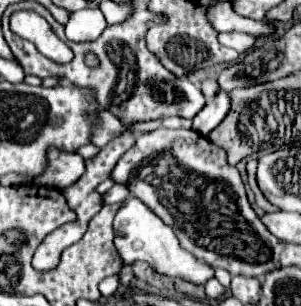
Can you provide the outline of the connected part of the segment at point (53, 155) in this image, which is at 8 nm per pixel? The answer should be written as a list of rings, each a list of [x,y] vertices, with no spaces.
[[[48,148],[48,164],[44,172],[34,180],[34,184],[46,188],[68,188],[84,172],[84,158],[76,152],[60,152],[58,148]]]

